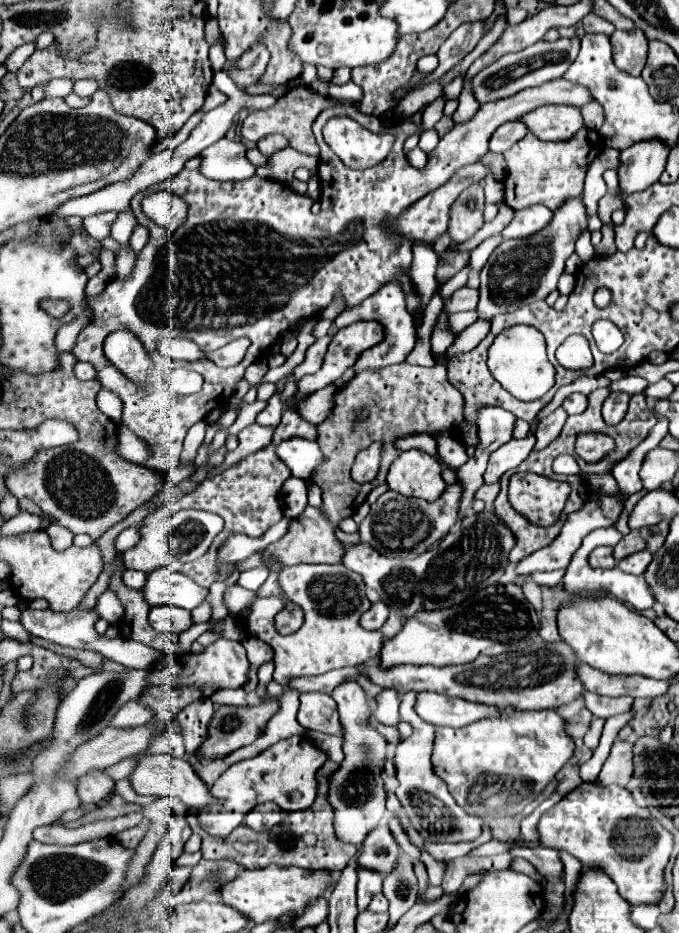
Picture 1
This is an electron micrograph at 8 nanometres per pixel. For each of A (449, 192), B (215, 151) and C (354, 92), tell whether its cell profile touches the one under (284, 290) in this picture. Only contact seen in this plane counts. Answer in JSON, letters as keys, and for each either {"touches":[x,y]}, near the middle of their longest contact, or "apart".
{"A":{"touches":[435,189]},"B":{"touches":[223,180]},"C":{"touches":[346,99]}}

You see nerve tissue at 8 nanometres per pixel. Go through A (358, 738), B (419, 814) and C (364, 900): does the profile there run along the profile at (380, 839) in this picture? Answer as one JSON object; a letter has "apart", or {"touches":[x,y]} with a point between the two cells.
{"A":{"touches":[366,836]},"B":"apart","C":{"touches":[372,870]}}

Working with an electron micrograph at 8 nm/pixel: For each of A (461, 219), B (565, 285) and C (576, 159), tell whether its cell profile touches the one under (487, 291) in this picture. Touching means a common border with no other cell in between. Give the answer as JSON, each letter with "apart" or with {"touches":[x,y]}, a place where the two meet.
{"A":"apart","B":{"touches":[558,280]},"C":{"touches":[566,201]}}

